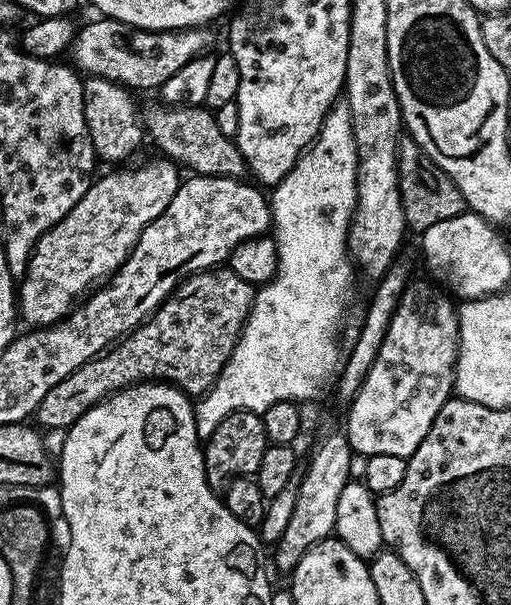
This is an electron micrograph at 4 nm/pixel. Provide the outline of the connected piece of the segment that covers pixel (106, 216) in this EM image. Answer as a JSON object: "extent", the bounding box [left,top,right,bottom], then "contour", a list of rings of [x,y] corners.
{"extent":[19,161,183,328],"contour":[[[162,161],[162,166],[149,166],[146,170],[137,170],[134,174],[105,174],[98,177],[87,188],[87,192],[83,192],[83,200],[79,200],[79,204],[75,204],[75,208],[71,208],[71,212],[67,212],[67,216],[63,216],[63,220],[59,220],[59,224],[55,224],[55,228],[51,228],[38,242],[33,249],[33,255],[29,257],[29,263],[25,269],[24,276],[19,280],[19,318],[24,325],[29,328],[44,328],[53,326],[60,322],[78,305],[94,288],[102,285],[106,280],[112,278],[114,272],[118,270],[127,260],[130,250],[139,240],[139,236],[147,228],[147,224],[151,224],[161,213],[167,208],[167,204],[171,204],[171,200],[175,196],[175,192],[181,187],[183,181],[182,175],[177,175],[178,167],[172,161]]]}

